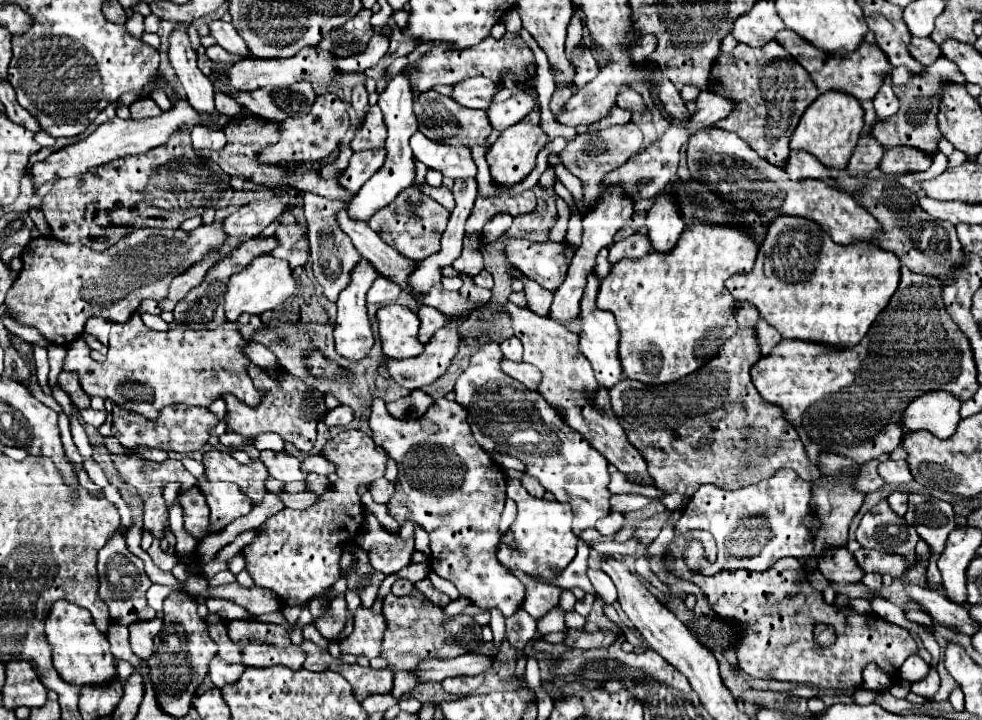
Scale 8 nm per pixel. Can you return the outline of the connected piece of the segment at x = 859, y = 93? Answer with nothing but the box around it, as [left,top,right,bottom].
[812,41,892,101]

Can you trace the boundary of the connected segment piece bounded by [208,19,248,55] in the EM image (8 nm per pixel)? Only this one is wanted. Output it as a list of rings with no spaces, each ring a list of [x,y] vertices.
[[[212,19],[208,21],[208,29],[210,29],[210,35],[216,39],[216,43],[220,47],[224,47],[226,51],[230,53],[238,53],[238,55],[248,55],[248,49],[242,41],[242,37],[236,33],[236,29],[222,21],[222,19]]]

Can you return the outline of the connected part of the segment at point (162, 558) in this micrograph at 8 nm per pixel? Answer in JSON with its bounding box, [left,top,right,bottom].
[148,539,176,571]

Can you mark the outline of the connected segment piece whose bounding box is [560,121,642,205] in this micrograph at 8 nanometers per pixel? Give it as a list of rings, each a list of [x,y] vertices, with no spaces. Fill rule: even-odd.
[[[626,123],[626,125],[614,125],[602,131],[588,131],[582,135],[576,135],[572,141],[568,141],[566,149],[560,153],[562,165],[576,175],[578,179],[582,179],[584,183],[584,201],[586,205],[592,203],[592,197],[596,197],[598,193],[598,185],[604,177],[604,173],[624,165],[624,161],[628,161],[630,157],[634,157],[636,153],[640,153],[642,149],[642,131],[638,129],[636,123]]]

